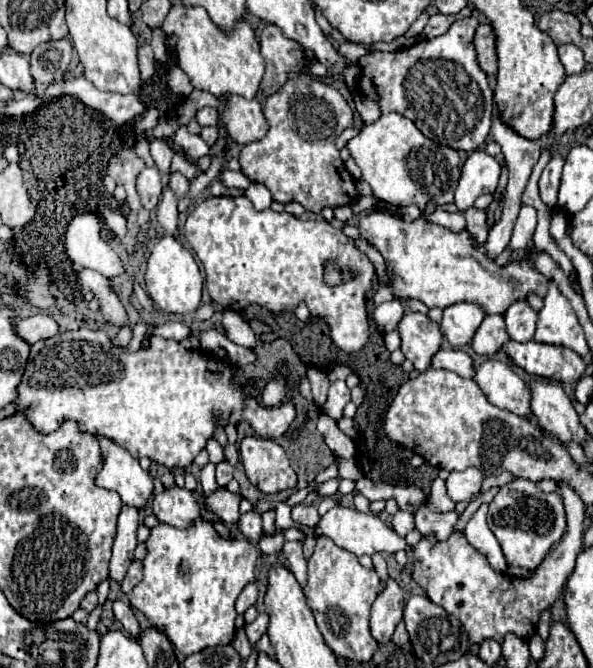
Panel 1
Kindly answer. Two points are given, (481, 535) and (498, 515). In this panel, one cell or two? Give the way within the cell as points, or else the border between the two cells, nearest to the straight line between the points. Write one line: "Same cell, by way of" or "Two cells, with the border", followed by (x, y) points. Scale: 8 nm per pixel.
Two cells, with the border (488, 503), (488, 525), (491, 529), (491, 532), (493, 532), (493, 534), (497, 537), (497, 540), (501, 545), (501, 550), (505, 555), (508, 565)

